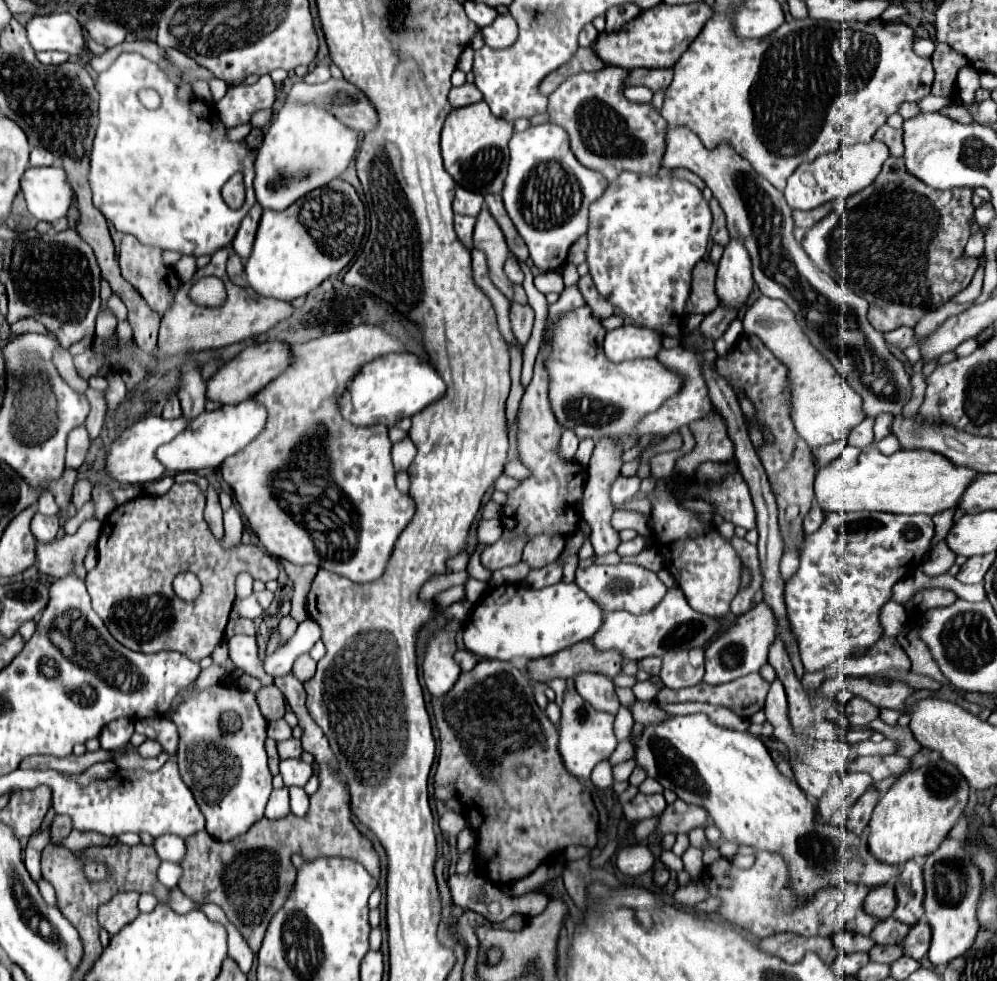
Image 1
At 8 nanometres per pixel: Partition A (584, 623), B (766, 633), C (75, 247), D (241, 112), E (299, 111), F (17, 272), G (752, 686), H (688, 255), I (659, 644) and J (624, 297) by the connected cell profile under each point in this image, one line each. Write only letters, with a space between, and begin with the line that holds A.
A
B
C F
D
E
G
H J
I

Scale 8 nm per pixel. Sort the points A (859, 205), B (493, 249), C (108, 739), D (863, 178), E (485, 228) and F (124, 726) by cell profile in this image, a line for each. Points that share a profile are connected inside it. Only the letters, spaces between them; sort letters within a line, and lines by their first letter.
A
B E
C F
D

